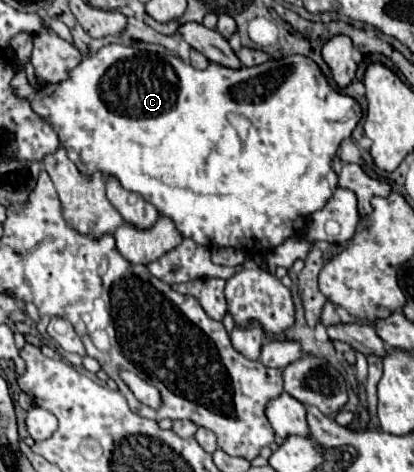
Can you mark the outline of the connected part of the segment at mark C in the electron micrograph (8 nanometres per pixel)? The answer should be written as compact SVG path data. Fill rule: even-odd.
M105 45L101 47L95 55L85 57L75 69L67 73L67 79L57 83L57 85L43 85L35 97L31 99L31 109L57 133L59 137L59 147L67 151L67 157L77 165L79 173L89 177L95 171L101 171L105 177L115 179L123 189L139 193L147 203L157 209L159 217L169 217L175 225L175 229L181 233L181 237L193 239L195 243L203 247L235 247L235 249L245 249L249 255L255 253L267 253L285 243L291 237L301 237L305 231L305 223L309 217L319 211L333 195L329 183L327 183L327 173L331 171L331 157L337 153L339 143L351 135L355 125L361 119L361 107L357 105L355 99L341 95L339 91L331 89L327 83L325 75L319 71L319 67L303 57L303 55L291 55L281 61L267 61L257 67L243 67L241 71L229 71L227 67L217 67L211 63L207 69L199 71L193 69L191 65L183 63L175 55L157 55L157 53L147 53L139 51L133 47L123 47L123 45ZM229 113L241 113L247 119L251 119L253 127L249 129L247 139L239 139L235 129L229 125L227 115Z

